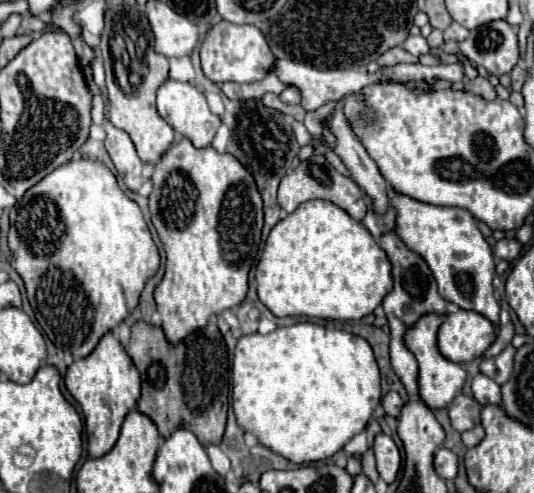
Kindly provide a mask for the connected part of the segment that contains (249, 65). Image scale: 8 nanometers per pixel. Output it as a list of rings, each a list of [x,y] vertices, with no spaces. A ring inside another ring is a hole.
[[[221,21],[219,25],[209,29],[207,39],[201,47],[203,73],[215,83],[261,81],[271,71],[273,63],[275,63],[275,57],[273,57],[269,45],[267,45],[263,33],[253,25],[233,25],[233,23]]]

